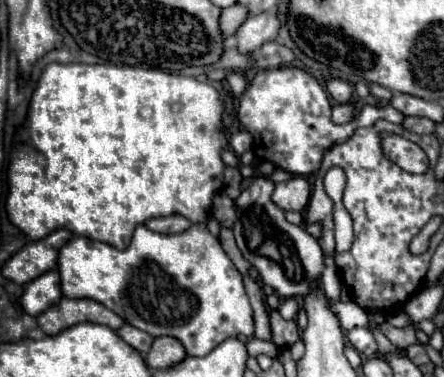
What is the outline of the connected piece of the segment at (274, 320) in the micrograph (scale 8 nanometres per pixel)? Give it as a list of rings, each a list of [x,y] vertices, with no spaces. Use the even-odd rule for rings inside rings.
[[[270,309],[270,325],[272,325],[272,335],[274,343],[278,347],[290,347],[300,339],[296,321],[284,321],[278,313],[278,309]]]

